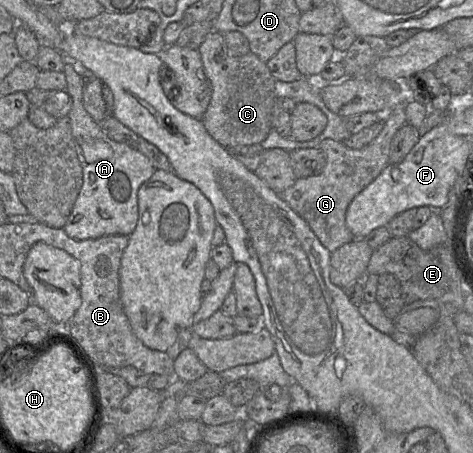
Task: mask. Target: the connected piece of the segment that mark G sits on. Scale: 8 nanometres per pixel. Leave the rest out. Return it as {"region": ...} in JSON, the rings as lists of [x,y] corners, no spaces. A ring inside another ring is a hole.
{"region":[[[403,96],[402,100],[398,100],[394,107],[383,114],[383,130],[370,144],[361,149],[349,148],[343,142],[333,139],[321,141],[317,148],[321,149],[326,155],[326,165],[322,172],[315,176],[297,178],[291,187],[279,194],[290,208],[306,221],[322,245],[331,253],[355,239],[345,222],[347,208],[354,197],[373,182],[388,164],[391,164],[390,148],[392,139],[397,131],[407,123],[405,112],[407,100],[410,100],[409,96]]]}

